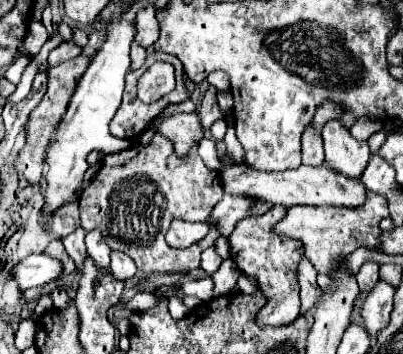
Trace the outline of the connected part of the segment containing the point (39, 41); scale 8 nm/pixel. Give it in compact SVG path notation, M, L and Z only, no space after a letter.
M31 21L29 31L27 31L25 39L23 39L23 47L25 47L25 51L29 55L37 55L47 39L49 39L49 33L47 33L45 25L41 21Z

